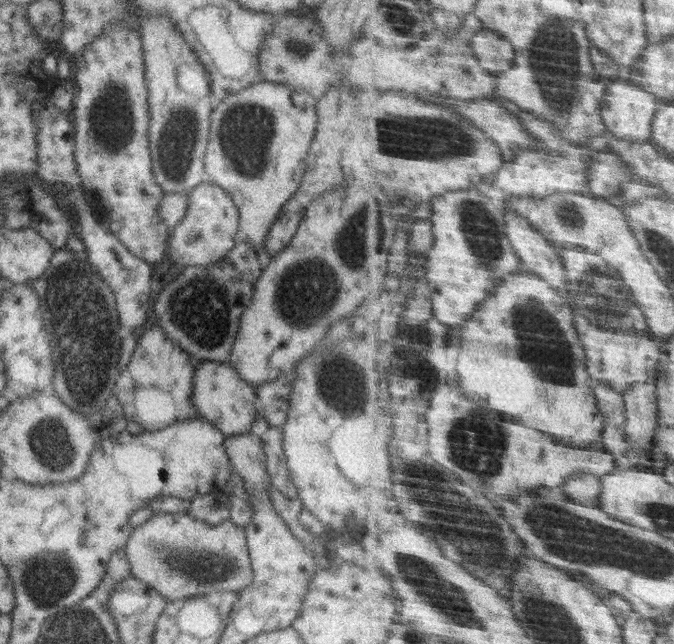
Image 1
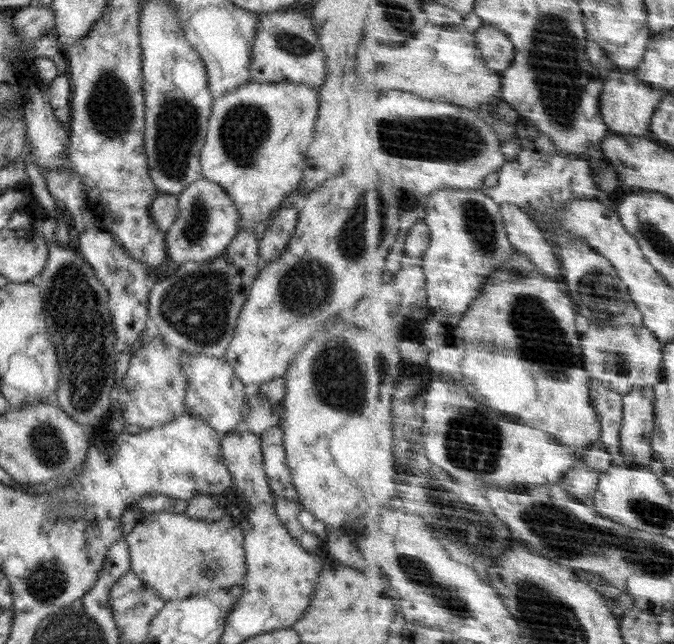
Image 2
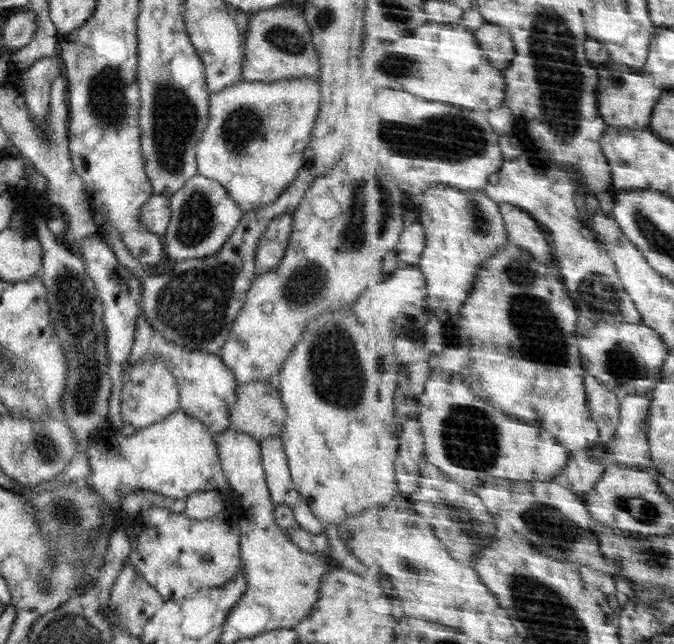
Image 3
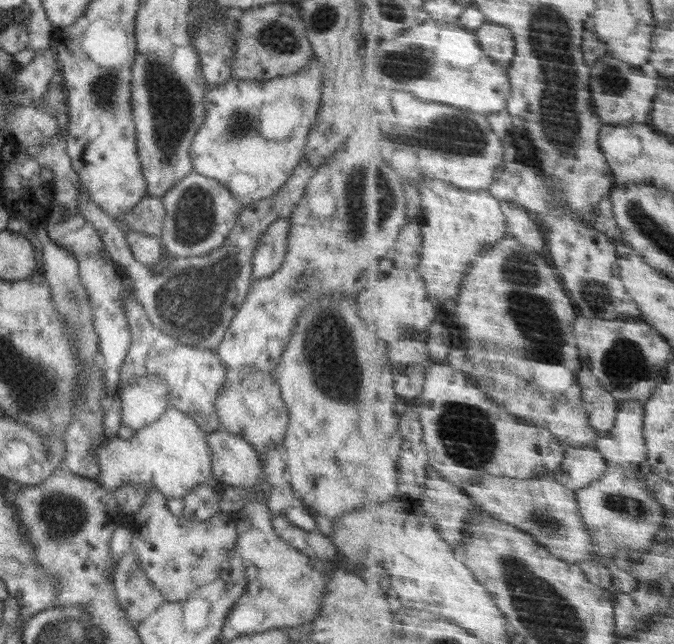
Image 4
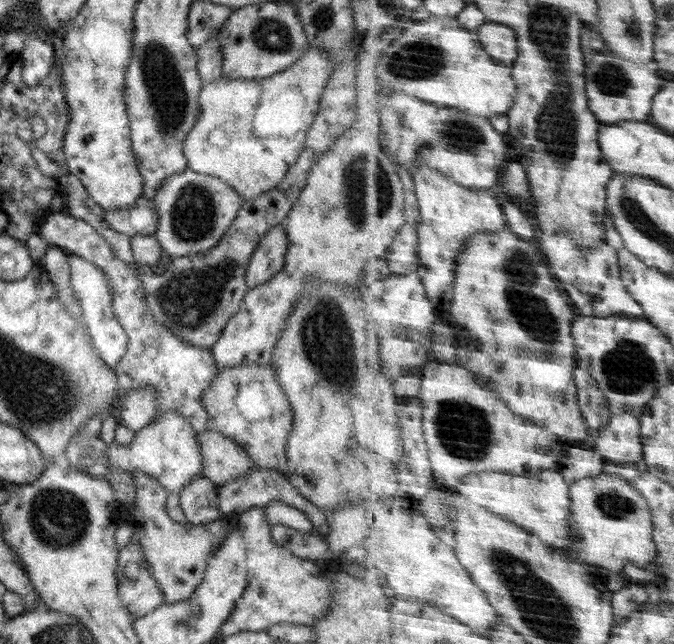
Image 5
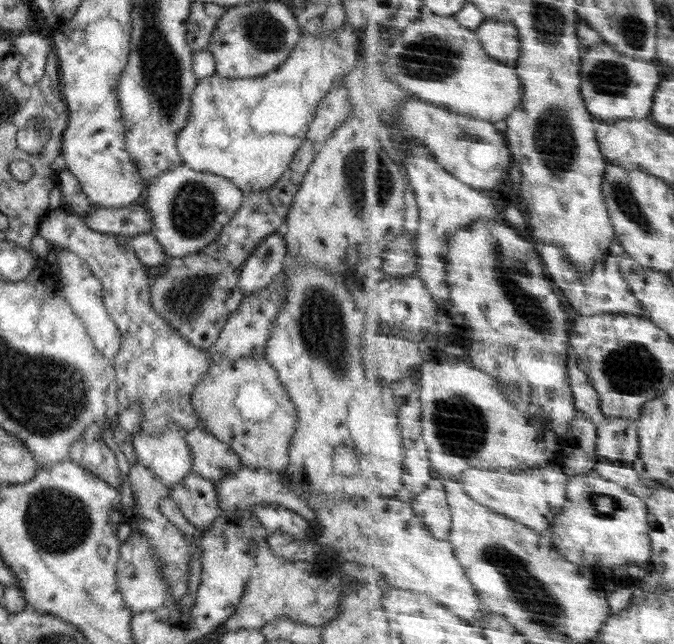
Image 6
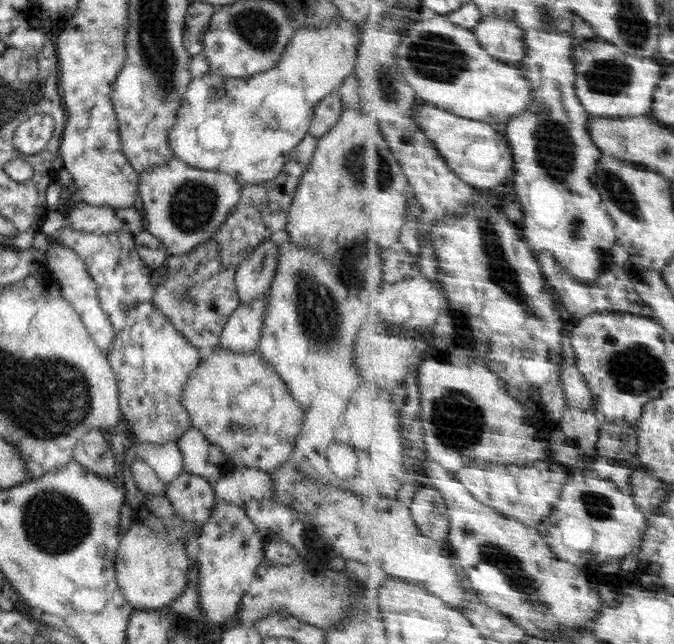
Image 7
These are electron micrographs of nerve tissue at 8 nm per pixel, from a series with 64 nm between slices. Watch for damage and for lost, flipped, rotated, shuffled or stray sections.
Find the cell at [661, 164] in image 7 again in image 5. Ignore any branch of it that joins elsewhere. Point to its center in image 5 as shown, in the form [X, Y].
[631, 148]

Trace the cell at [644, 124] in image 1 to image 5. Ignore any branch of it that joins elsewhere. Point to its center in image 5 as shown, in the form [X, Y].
[618, 90]

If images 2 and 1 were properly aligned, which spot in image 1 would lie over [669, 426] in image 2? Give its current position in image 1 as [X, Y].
[669, 426]

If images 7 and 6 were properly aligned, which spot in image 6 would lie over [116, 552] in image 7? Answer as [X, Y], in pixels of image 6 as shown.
[116, 552]

